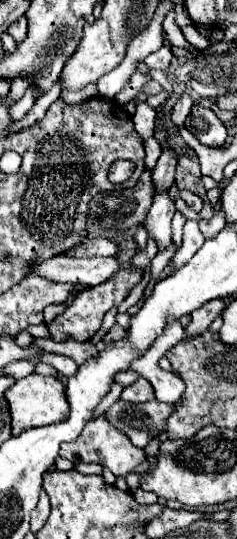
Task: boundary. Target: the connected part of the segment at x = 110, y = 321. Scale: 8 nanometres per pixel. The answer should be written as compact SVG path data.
M113 307L105 314L103 324L99 330L100 332L98 332L98 334L92 338L92 342L94 342L94 344L98 344L98 342L103 339L110 327L115 324L117 311L117 307Z

